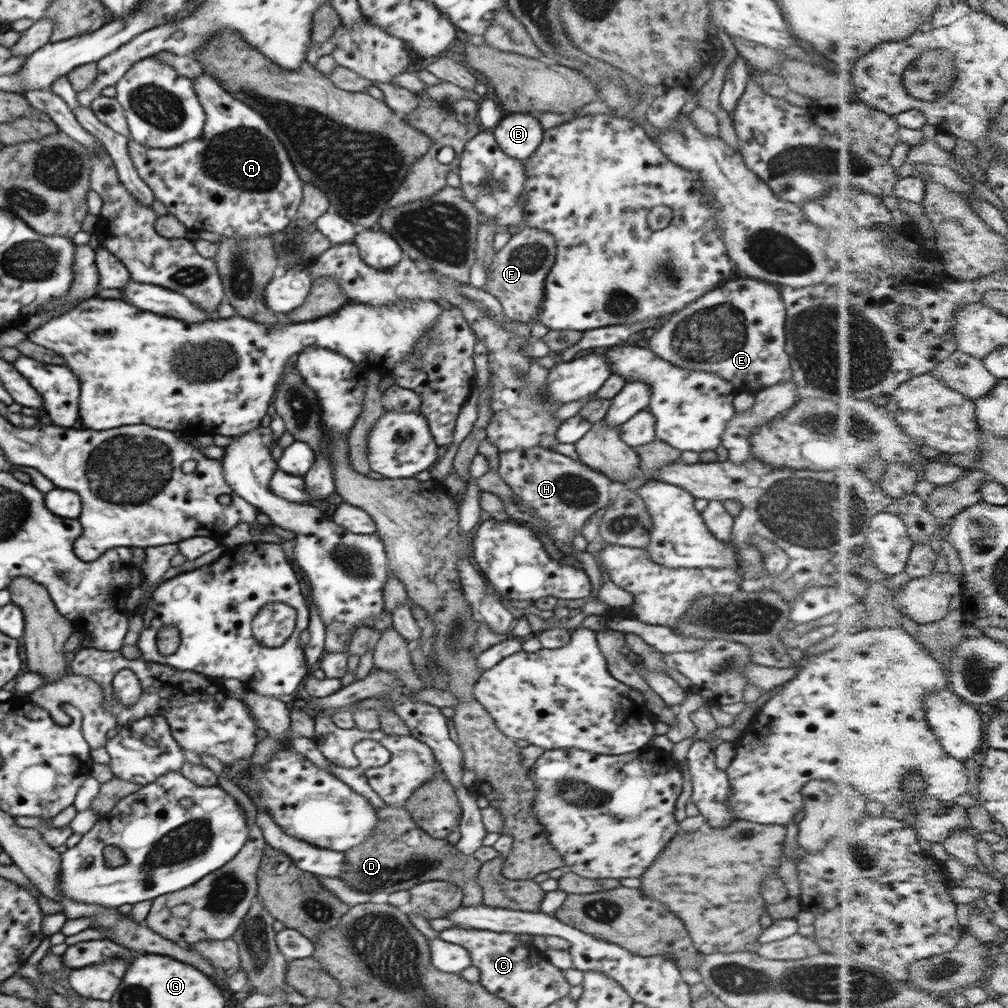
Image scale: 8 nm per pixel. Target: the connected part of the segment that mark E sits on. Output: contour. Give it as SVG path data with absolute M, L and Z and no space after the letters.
M730 280L722 288L712 290L674 313L662 326L648 333L650 350L661 358L680 368L692 371L706 371L717 374L730 382L734 388L746 388L746 392L760 392L774 384L786 384L793 380L790 357L785 351L785 322L786 308L776 288L758 280Z

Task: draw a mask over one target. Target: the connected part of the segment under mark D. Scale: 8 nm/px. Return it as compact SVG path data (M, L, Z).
M404 806L379 808L375 813L377 823L373 833L367 838L366 842L361 842L344 853L344 858L347 861L347 871L339 876L340 880L344 880L352 890L366 892L370 895L380 894L380 892L392 894L392 892L398 892L398 890L409 890L409 888L423 882L444 880L458 885L463 890L465 897L461 906L483 904L483 890L477 881L477 874L483 862L476 859L473 854L463 855L458 852L455 845L447 839L432 838L425 830L417 826L408 809Z

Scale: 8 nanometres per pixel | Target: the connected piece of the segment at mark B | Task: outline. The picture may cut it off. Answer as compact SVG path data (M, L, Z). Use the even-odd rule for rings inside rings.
M505 113L492 134L502 152L524 162L537 152L544 131L535 113Z

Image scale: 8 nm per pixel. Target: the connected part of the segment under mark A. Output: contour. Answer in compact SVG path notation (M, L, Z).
M202 74L193 80L192 86L194 86L194 92L196 92L198 101L206 115L203 133L200 138L194 139L190 143L179 144L171 149L148 148L130 138L128 143L128 156L130 156L130 160L132 160L132 164L134 164L134 168L136 168L136 172L138 172L140 178L151 188L155 198L166 206L168 213L174 215L182 224L185 224L188 230L198 232L208 230L208 232L214 232L223 237L229 236L229 238L249 238L249 236L269 236L274 232L289 229L288 224L295 218L298 207L303 199L304 182L298 174L296 174L296 170L294 170L287 150L284 148L282 142L280 142L278 135L270 128L266 119L259 112L256 112L250 108L249 105L244 104L244 102L234 99L232 93L226 91L226 85L222 85L220 80L216 80L213 76Z

